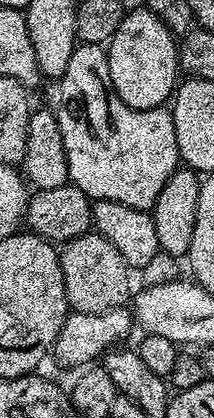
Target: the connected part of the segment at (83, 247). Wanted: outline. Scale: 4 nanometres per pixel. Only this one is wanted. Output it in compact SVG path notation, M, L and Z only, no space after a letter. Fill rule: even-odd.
M90 233L75 237L71 242L64 244L59 251L61 268L63 269L63 285L67 289L67 301L73 311L79 313L107 313L116 307L126 306L131 299L129 291L129 275L131 268L123 257L119 257L119 249L111 245L102 235Z

